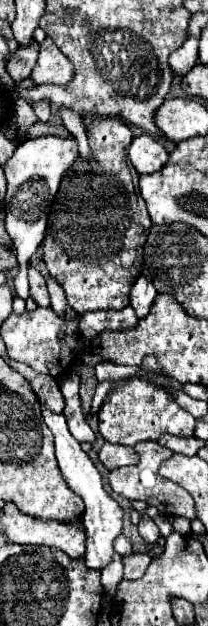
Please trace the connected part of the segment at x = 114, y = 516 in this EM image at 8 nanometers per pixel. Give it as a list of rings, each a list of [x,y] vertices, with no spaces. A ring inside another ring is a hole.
[[[41,403],[41,411],[43,411],[43,419],[45,419],[47,427],[51,429],[53,437],[55,437],[55,455],[57,455],[57,463],[59,463],[59,469],[63,473],[63,479],[69,485],[69,489],[75,491],[83,499],[83,503],[85,503],[85,515],[83,515],[83,525],[87,529],[85,565],[89,569],[103,569],[103,567],[107,567],[111,563],[111,559],[115,555],[115,551],[113,551],[113,539],[123,529],[123,509],[117,505],[117,501],[113,501],[107,495],[107,491],[103,491],[101,475],[99,475],[97,467],[91,463],[89,455],[81,449],[81,445],[69,433],[67,419],[63,415],[51,413],[51,409],[47,409],[43,403]]]

